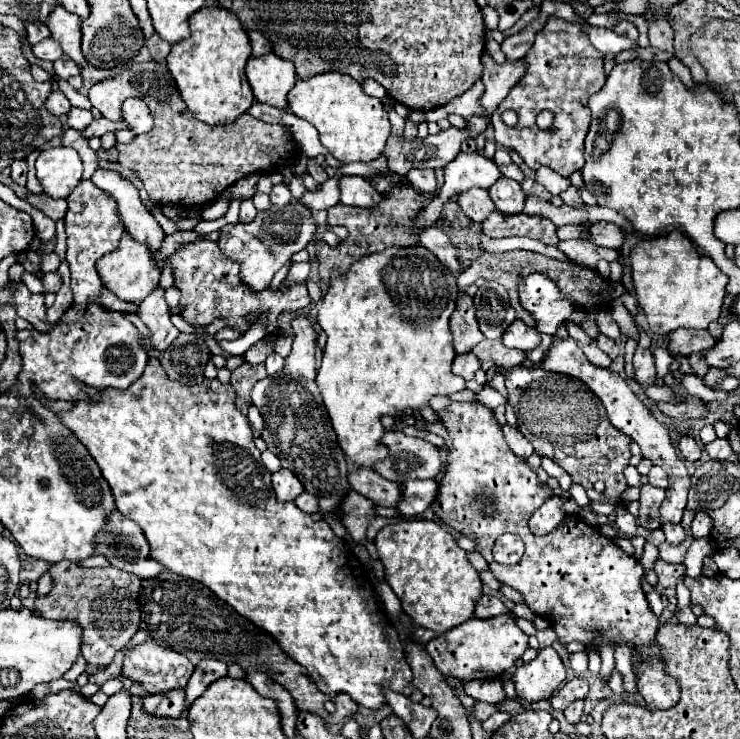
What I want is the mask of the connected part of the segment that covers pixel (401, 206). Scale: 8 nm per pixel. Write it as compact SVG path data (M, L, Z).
M408 184L408 188L396 188L396 192L392 192L392 196L384 198L380 206L372 208L372 210L364 210L364 208L352 208L352 206L344 206L344 204L336 204L328 210L328 222L332 226L346 226L350 228L350 238L342 240L336 248L330 248L326 242L316 242L316 258L320 264L320 276L324 280L330 280L330 272L334 268L338 268L340 272L348 270L348 264L360 260L366 254L372 252L382 252L384 248L390 246L408 246L408 244L416 244L416 232L420 230L412 230L408 228L408 224L414 220L414 216L422 210L422 196Z

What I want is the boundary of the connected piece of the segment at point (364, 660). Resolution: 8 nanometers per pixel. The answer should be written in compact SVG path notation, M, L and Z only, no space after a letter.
M150 358L144 374L140 376L140 380L136 380L136 384L132 384L132 388L128 388L128 390L108 388L108 390L102 390L96 394L92 388L86 388L86 390L90 394L90 400L74 402L74 410L62 412L58 416L76 434L76 438L90 450L92 458L96 460L96 464L102 470L102 476L110 484L116 508L124 516L128 516L130 520L140 524L144 536L150 542L150 554L156 562L160 562L174 574L202 582L218 598L222 598L226 604L230 604L238 614L242 614L252 624L256 624L258 628L268 632L280 644L280 648L284 650L284 654L288 658L292 658L294 662L298 662L300 666L304 666L308 670L308 676L316 682L320 692L330 694L330 696L344 692L356 704L366 706L370 710L380 710L384 704L388 704L388 700L384 698L384 688L390 688L392 692L400 692L404 696L410 696L414 692L412 672L408 670L408 662L404 658L404 646L398 638L398 632L396 632L394 624L390 624L386 612L380 610L374 592L368 592L366 572L358 562L354 562L350 558L344 540L338 540L336 534L332 532L332 528L324 520L314 522L312 516L300 512L300 508L294 502L278 502L272 496L272 480L270 480L272 472L266 470L266 466L260 460L260 450L252 442L252 438L254 438L252 428L248 424L248 418L236 408L236 392L230 384L222 384L218 378L214 378L214 380L204 380L202 384L196 384L196 386L186 386L186 384L168 380L164 368L160 366L160 360Z

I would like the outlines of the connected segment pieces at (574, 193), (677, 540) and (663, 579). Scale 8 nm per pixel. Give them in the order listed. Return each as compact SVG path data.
M570 186L568 190L564 190L560 196L562 196L564 204L568 204L568 206L572 206L572 208L584 208L584 206L586 206L586 204L582 202L582 198L580 198L578 188L574 188L574 186Z
M664 524L662 530L666 534L666 542L670 544L682 544L686 538L686 530L680 524Z
M658 558L654 564L654 572L658 574L662 588L676 588L676 582L680 576L684 576L686 566L684 564L668 564Z

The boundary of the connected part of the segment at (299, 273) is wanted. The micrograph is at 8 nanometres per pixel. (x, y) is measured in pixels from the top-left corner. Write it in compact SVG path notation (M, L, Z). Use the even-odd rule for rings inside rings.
M298 262L298 264L294 264L294 266L290 268L290 274L288 274L288 278L284 280L284 284L290 282L290 280L306 282L306 280L308 280L308 272L310 272L310 262Z

